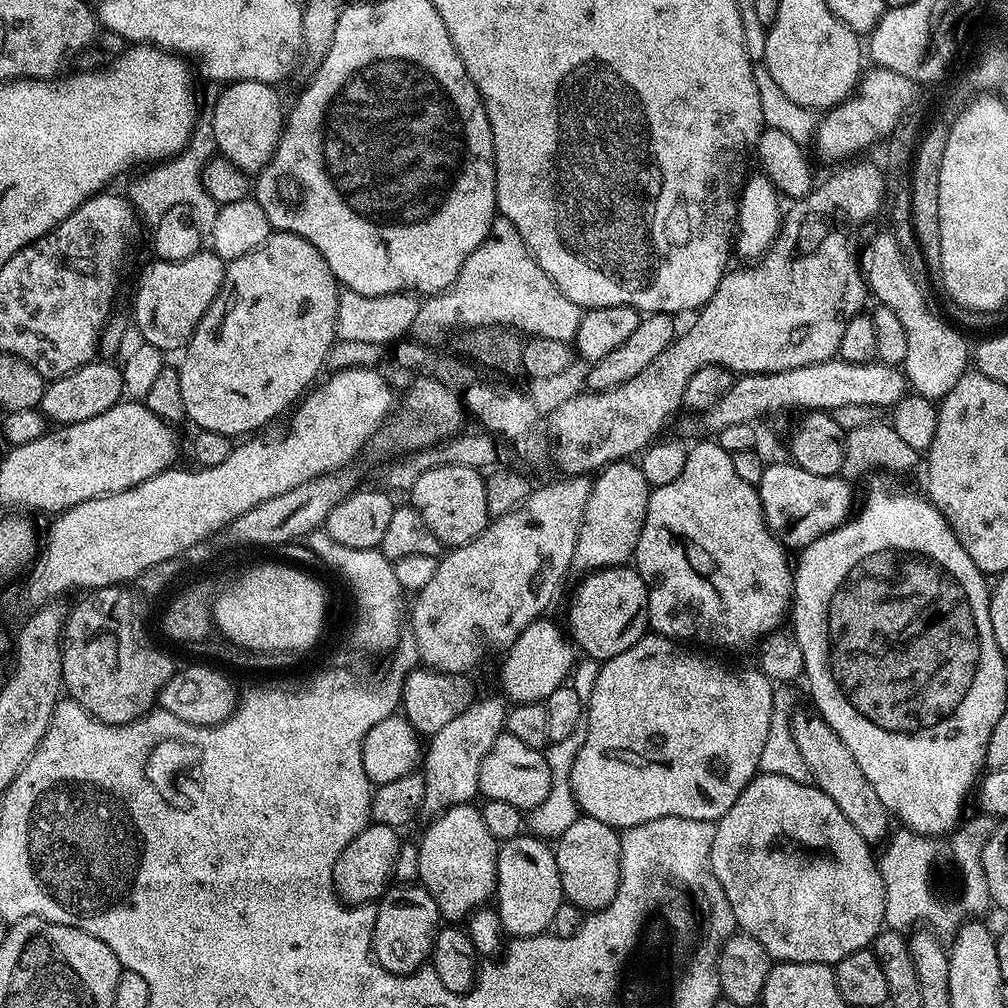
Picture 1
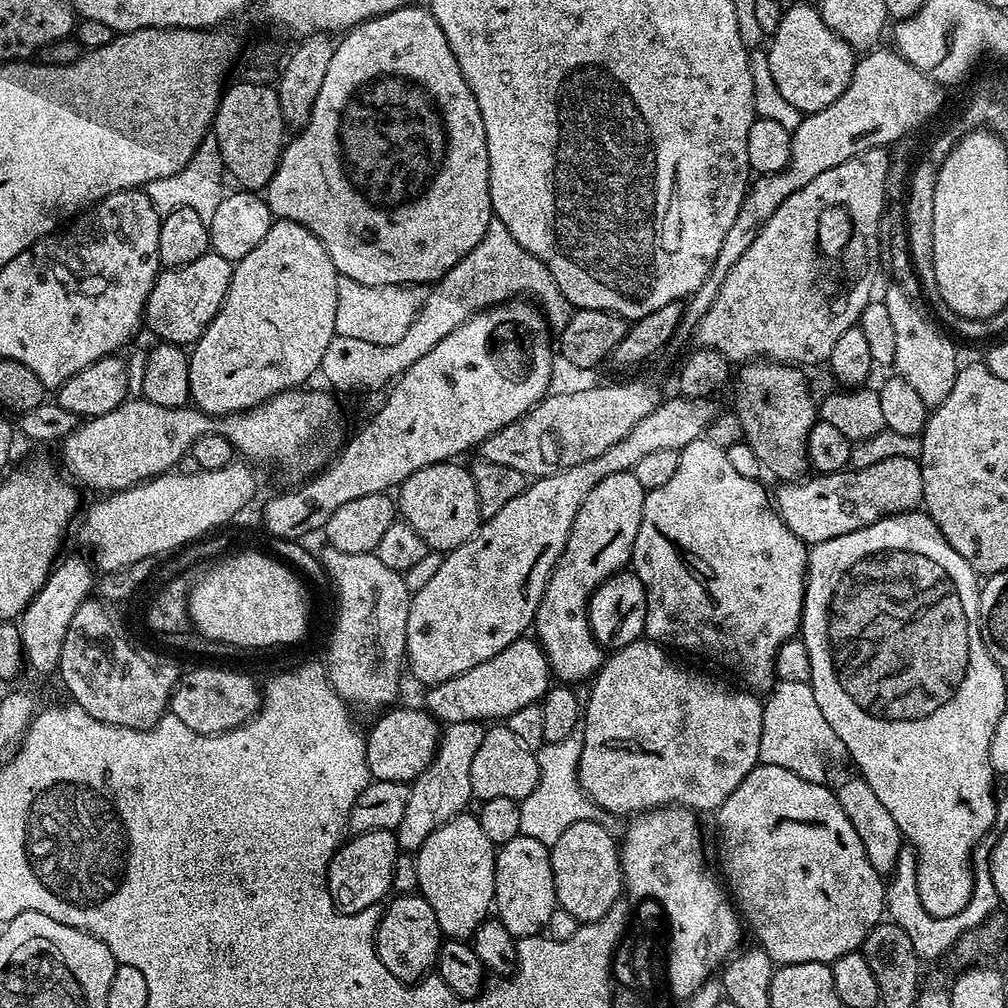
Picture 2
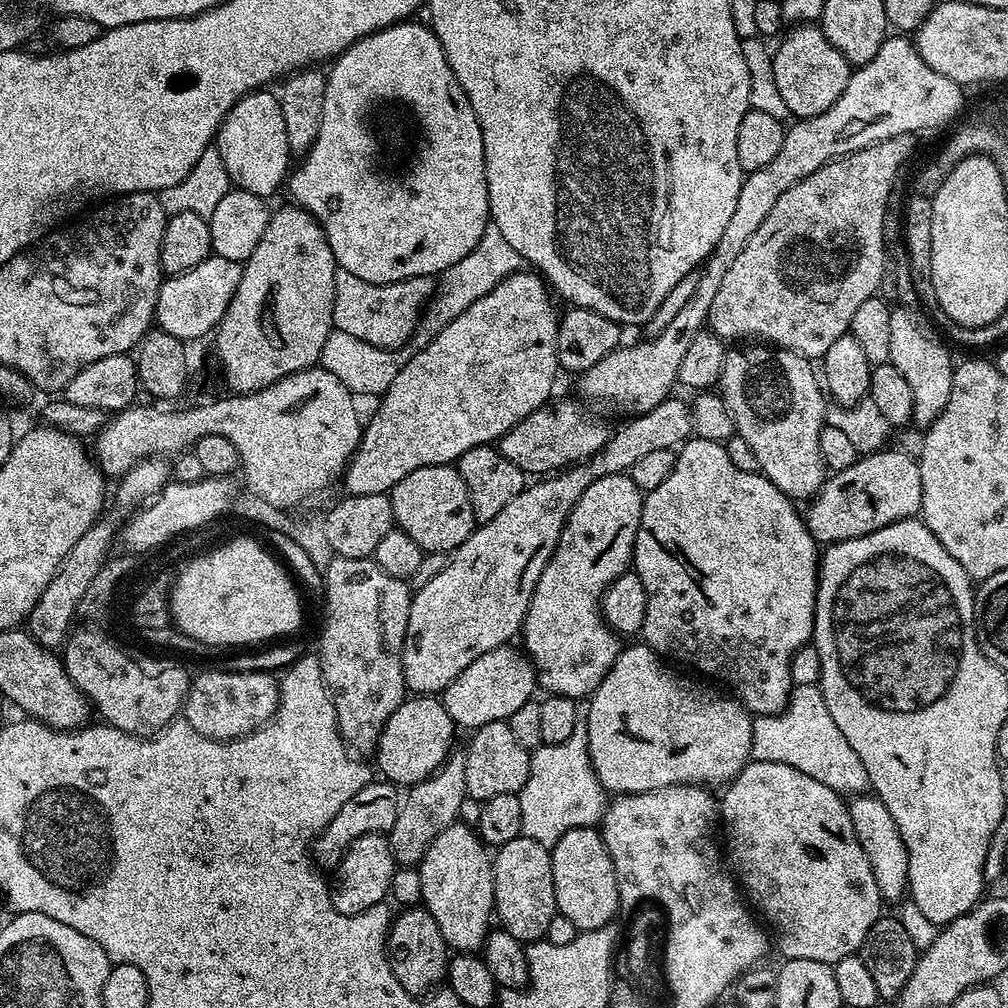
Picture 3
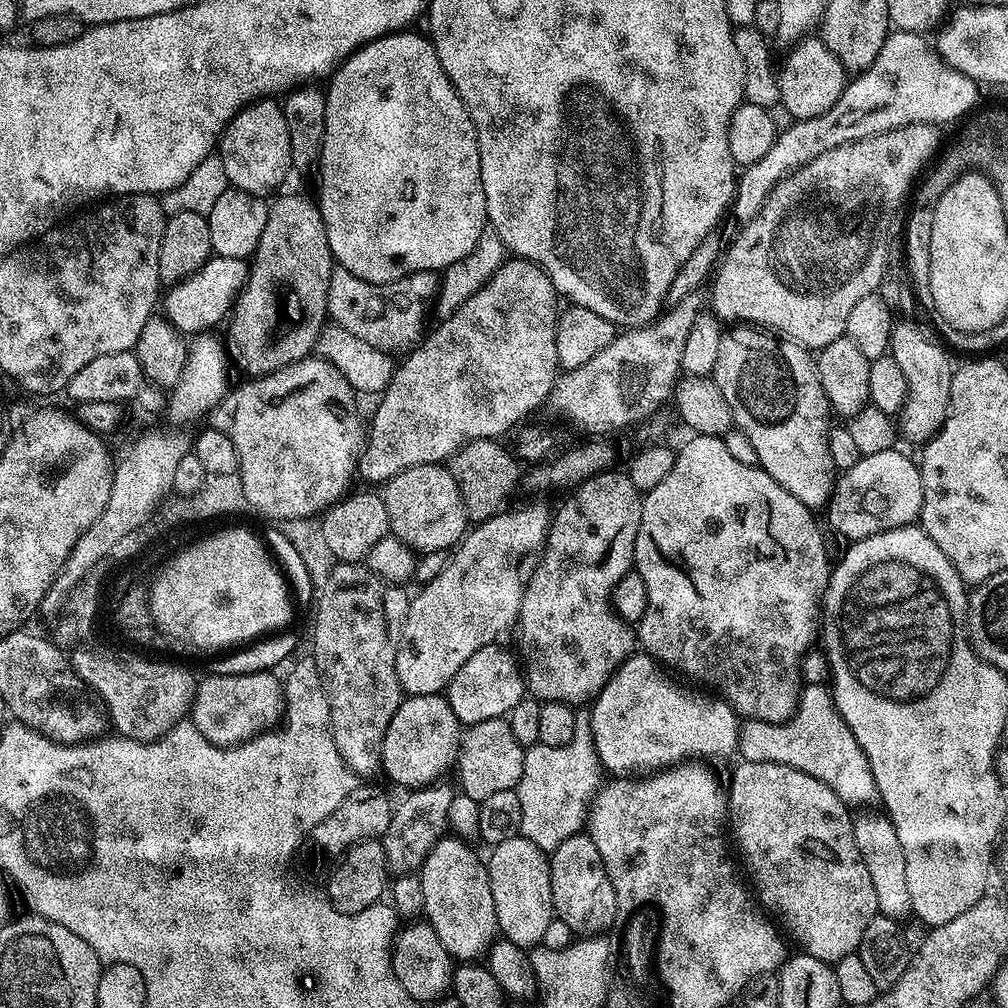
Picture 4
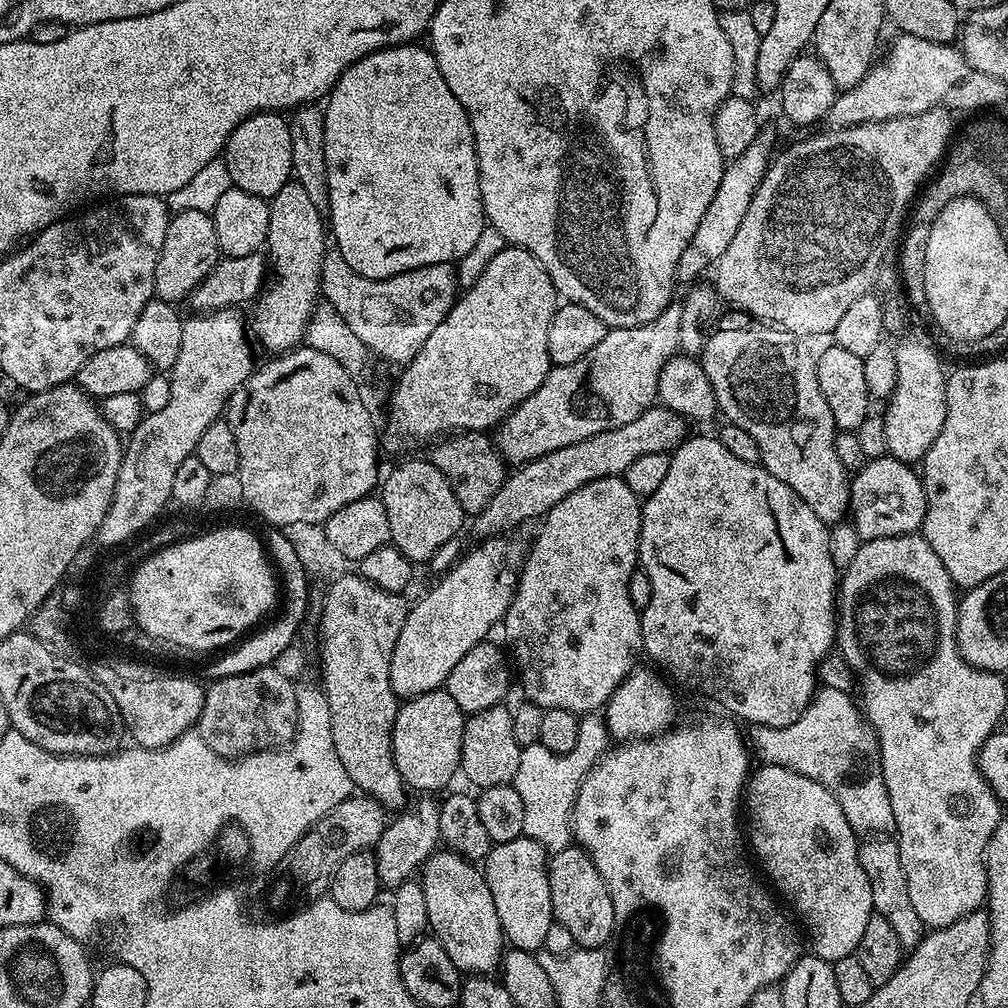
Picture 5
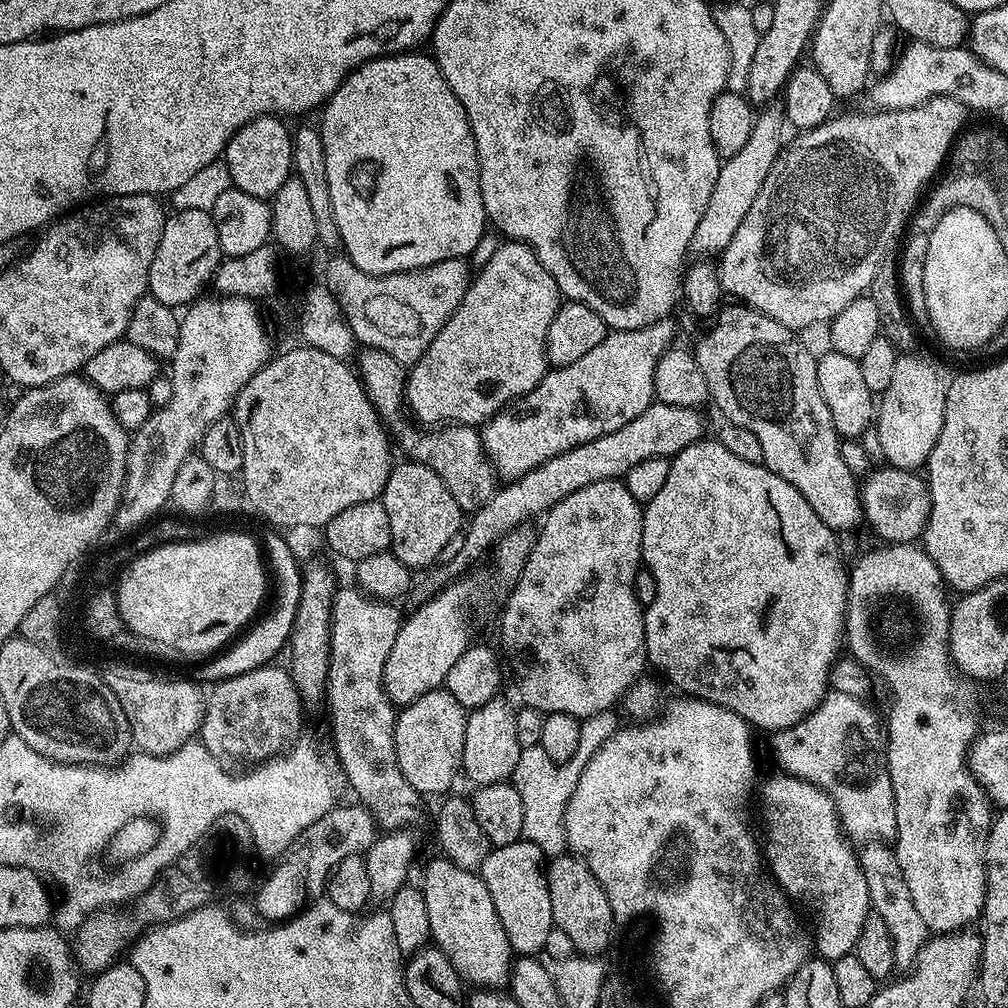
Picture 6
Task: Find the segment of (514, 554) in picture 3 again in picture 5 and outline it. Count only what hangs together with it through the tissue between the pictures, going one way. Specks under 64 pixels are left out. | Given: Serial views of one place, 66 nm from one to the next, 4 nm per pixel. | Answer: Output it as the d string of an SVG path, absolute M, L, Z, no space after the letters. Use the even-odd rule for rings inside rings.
M484 538L479 541L477 548L469 547L456 561L448 573L441 575L440 580L420 601L408 609L408 617L398 634L398 642L390 658L390 686L394 694L401 700L413 700L427 692L443 689L448 683L450 670L466 658L474 646L485 643L492 632L492 627L503 621L508 613L512 595L516 593L515 571L508 569L508 544L504 538Z

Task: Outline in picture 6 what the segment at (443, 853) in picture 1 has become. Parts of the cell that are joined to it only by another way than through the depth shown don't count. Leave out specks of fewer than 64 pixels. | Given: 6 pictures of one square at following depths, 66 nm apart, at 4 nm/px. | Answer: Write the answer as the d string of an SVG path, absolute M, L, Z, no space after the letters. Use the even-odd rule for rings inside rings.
M445 858L437 859L425 866L422 883L435 947L444 951L460 979L469 985L476 984L472 986L484 990L503 989L512 972L514 953L506 930L502 930L498 910L494 910L490 890L486 890L484 879L475 871L456 866Z

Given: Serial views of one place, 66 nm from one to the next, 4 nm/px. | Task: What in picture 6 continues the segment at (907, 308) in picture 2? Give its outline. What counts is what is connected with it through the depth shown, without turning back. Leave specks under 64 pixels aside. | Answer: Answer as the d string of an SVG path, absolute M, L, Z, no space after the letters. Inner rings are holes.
M916 354L897 355L894 362L894 375L890 377L890 386L886 386L886 390L879 393L878 407L874 412L874 429L878 441L881 442L881 457L894 468L923 469L934 450L934 442L938 442L938 434L942 434L942 422L945 414L945 381L940 381L939 374L926 361L919 360Z

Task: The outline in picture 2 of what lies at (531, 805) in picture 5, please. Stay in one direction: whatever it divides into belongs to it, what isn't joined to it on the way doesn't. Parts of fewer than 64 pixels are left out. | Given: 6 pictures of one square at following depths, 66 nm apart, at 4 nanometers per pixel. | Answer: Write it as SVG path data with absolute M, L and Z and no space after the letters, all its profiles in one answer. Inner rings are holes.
M578 730L574 734L569 734L567 738L562 738L562 742L554 742L553 744L544 743L536 751L538 786L534 786L531 794L524 800L519 801L521 836L529 836L538 842L551 846L554 842L558 842L558 838L562 838L562 834L566 830L570 830L570 826L574 826L574 822L601 819L602 813L600 807L586 795L580 785L580 759L582 758L583 741L584 733Z

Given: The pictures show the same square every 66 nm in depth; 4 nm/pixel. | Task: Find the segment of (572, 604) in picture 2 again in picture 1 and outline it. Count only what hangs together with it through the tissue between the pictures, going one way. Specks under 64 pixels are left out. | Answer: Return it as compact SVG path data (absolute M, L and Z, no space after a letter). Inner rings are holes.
M617 460L600 469L592 481L584 521L580 524L574 546L572 568L575 571L587 574L601 568L619 568L635 557L638 538L646 522L649 491L646 478L642 478L639 463Z

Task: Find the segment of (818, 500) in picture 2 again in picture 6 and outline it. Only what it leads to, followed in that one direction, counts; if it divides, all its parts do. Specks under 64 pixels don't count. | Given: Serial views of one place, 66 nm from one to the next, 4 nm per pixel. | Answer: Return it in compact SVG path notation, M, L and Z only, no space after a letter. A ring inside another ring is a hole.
M884 466L884 469L873 471L862 484L862 516L868 524L881 536L881 541L889 545L910 544L919 541L924 534L924 527L930 518L932 499L928 493L928 486L923 475L912 470Z

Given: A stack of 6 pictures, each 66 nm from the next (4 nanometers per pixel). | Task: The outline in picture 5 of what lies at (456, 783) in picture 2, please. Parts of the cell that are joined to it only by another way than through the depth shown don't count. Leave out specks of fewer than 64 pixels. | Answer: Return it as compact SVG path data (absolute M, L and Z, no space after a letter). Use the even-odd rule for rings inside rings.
M420 798L420 801L418 801L412 809L410 808L411 807L401 811L399 815L397 815L401 815L397 820L389 819L387 823L385 823L384 829L382 830L382 838L378 838L374 849L376 876L380 879L381 885L388 890L397 888L402 882L413 879L413 877L421 871L424 861L427 860L433 852L437 851L438 845L441 843L439 834L439 803L432 798Z

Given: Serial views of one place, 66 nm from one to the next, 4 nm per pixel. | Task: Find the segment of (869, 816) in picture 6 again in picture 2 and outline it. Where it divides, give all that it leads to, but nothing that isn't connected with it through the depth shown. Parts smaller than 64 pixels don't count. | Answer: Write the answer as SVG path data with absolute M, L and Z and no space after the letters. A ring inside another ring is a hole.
M779 681L772 685L763 705L762 742L758 742L760 763L782 766L782 770L790 770L798 774L798 778L806 778L806 782L825 783L824 771L828 764L824 760L831 756L843 757L845 751L830 722L822 718L822 710L818 710L811 683Z

